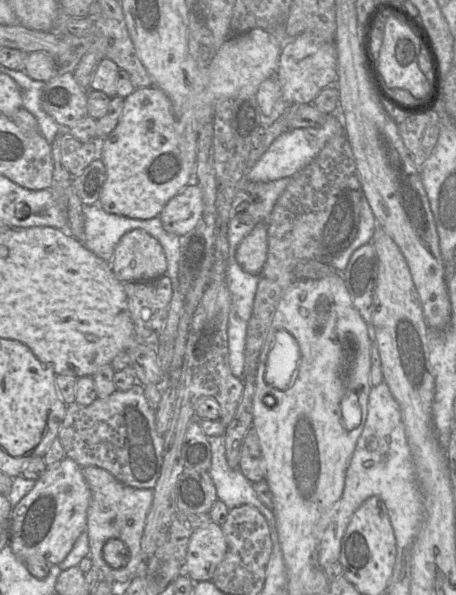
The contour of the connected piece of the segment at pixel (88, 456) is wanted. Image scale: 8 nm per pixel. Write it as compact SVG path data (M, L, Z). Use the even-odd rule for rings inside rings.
M135 384L127 391L115 390L105 398L96 397L88 406L72 402L66 407L66 415L58 432L58 439L65 457L75 461L80 467L96 466L109 472L121 483L138 488L153 489L159 478L164 438L156 429L156 411L152 410L144 397L143 386Z

